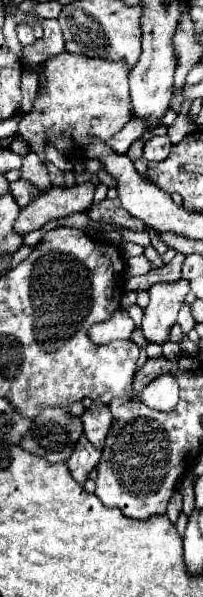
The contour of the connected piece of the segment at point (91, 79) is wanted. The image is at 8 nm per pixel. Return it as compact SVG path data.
M59 53L45 61L45 91L39 91L33 109L19 123L19 133L33 151L53 143L63 155L77 155L91 137L107 141L131 121L131 99L123 61L89 59L85 55Z

